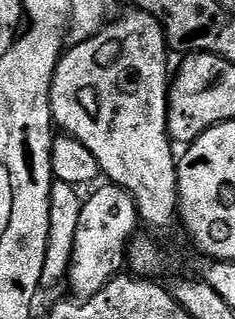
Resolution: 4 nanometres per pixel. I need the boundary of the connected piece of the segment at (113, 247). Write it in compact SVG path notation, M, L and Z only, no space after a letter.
M109 183L99 184L94 191L90 198L87 196L83 200L80 221L76 223L74 249L71 251L68 286L74 292L71 294L78 299L96 295L96 291L123 272L128 261L128 246L136 233L134 228L140 225L138 207L128 191Z

